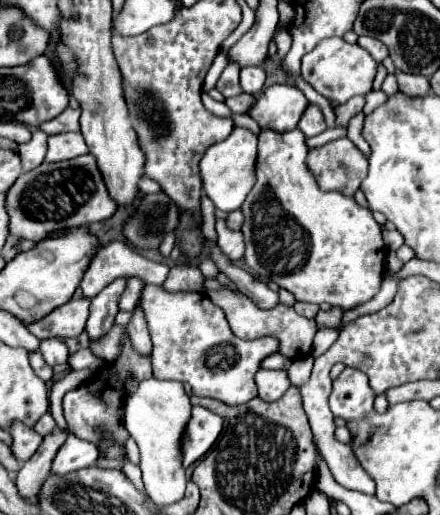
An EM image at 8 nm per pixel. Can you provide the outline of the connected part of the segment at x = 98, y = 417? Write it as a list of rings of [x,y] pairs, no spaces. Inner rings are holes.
[[[125,334],[125,338],[121,340],[121,354],[111,362],[111,366],[107,366],[107,362],[105,362],[89,382],[83,382],[81,386],[77,386],[75,390],[71,390],[63,396],[63,412],[65,412],[69,432],[73,432],[77,438],[89,440],[93,444],[99,444],[101,436],[109,434],[113,438],[113,442],[117,442],[125,450],[125,442],[129,438],[129,432],[127,432],[125,420],[123,420],[127,380],[135,378],[137,382],[141,382],[151,376],[153,376],[151,374],[151,358],[141,356],[133,348],[129,336]]]

